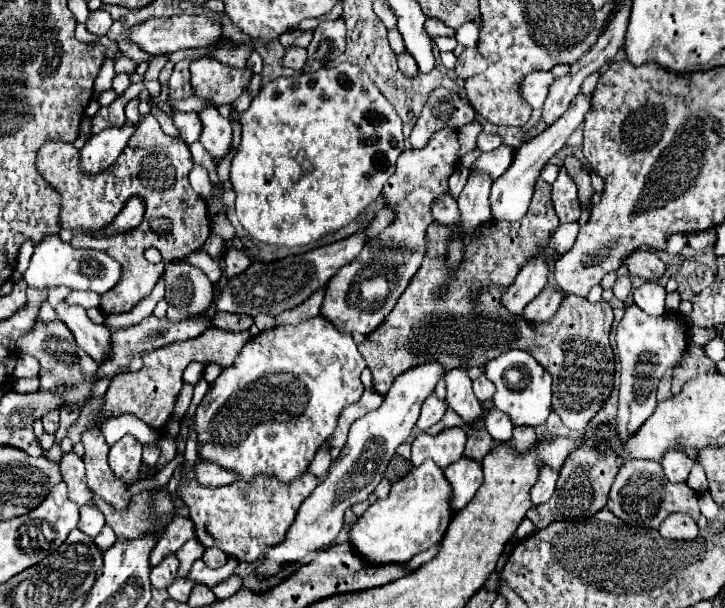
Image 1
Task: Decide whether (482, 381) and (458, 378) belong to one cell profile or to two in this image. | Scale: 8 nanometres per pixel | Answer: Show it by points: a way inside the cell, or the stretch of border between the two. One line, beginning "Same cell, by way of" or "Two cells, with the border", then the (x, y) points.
Two cells, with the border (473, 381), (472, 386), (474, 394), (476, 395), (476, 398), (483, 404), (483, 407), (485, 409)

